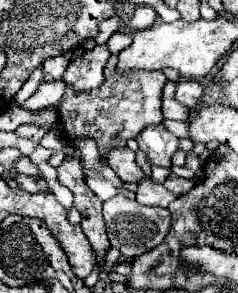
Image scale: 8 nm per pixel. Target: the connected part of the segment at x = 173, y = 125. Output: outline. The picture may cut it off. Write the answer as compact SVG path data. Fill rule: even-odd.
M163 121L163 125L175 135L175 137L185 137L185 139L191 139L189 137L189 129L187 129L187 123L183 123L183 121Z

